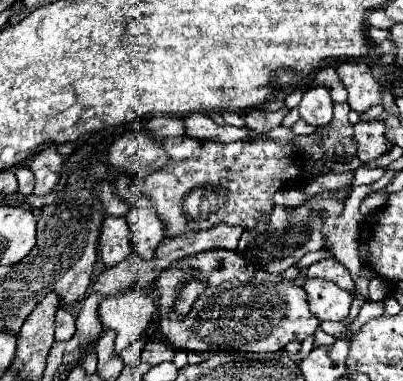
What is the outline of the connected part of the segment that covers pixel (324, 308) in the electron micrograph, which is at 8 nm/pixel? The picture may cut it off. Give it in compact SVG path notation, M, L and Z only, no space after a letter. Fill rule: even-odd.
M308 279L304 289L308 293L310 311L320 321L342 321L348 317L352 303L352 295L348 291L324 279Z

